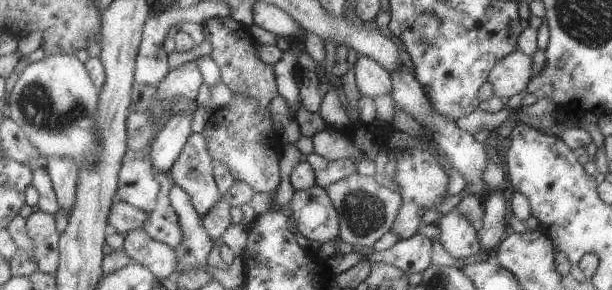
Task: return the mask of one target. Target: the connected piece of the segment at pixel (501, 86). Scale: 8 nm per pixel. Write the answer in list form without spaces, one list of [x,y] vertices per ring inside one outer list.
[[[518,49],[498,61],[487,81],[494,86],[497,97],[510,99],[527,90],[528,83],[533,77],[532,68],[532,56],[526,56]]]

